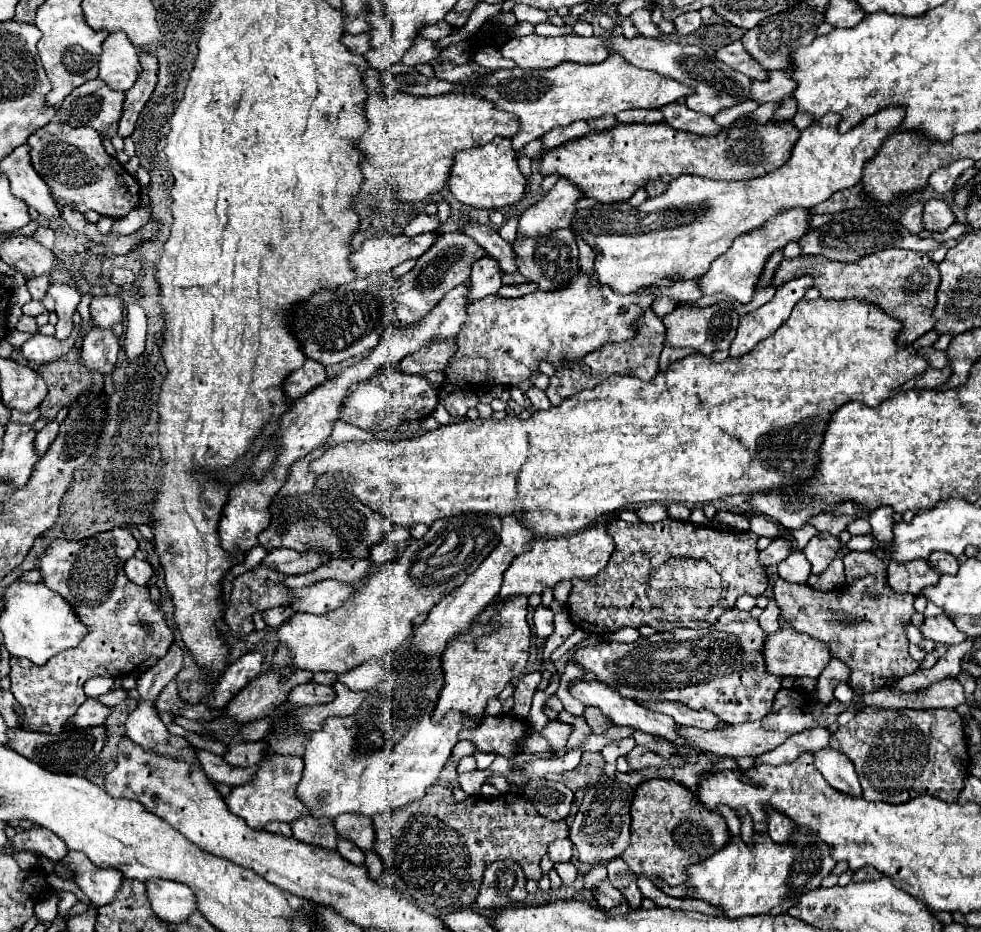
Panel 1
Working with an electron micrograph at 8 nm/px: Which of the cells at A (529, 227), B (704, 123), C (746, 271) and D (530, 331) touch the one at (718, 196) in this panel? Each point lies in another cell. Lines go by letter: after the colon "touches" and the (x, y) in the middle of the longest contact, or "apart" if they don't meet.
A: touches (572, 216)
B: apart
C: touches (750, 231)
D: touches (615, 291)

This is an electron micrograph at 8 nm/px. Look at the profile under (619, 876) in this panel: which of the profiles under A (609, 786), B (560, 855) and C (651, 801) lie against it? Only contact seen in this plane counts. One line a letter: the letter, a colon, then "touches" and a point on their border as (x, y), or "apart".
A: touches (612, 860)
B: apart
C: touches (628, 867)

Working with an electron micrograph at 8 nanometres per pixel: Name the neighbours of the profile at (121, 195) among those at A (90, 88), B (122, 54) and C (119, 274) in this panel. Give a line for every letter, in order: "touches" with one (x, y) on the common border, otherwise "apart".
A: touches (82, 126)
B: apart
C: apart

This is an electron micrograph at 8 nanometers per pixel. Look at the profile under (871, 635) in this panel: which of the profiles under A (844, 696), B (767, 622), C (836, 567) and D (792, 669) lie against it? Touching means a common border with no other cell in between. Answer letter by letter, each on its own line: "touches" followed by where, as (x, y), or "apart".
A: touches (851, 688)
B: touches (779, 608)
C: touches (825, 590)
D: touches (813, 637)

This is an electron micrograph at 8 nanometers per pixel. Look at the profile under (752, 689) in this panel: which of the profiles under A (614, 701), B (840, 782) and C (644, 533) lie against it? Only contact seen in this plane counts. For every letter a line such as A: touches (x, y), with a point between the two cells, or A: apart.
A: touches (614, 689)
B: apart
C: touches (697, 628)

